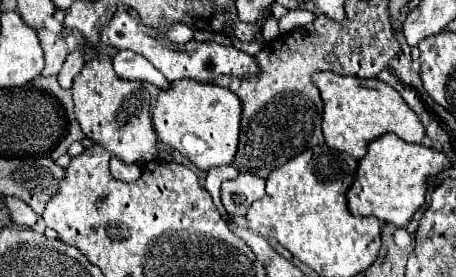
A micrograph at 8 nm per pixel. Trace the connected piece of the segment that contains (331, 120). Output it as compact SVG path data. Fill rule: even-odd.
M316 72L312 76L324 100L324 120L322 130L326 144L334 150L356 156L358 160L366 154L366 148L372 140L386 132L394 132L404 142L422 144L426 128L414 110L404 102L404 98L388 84L378 78L356 78L356 76L338 76L334 72Z

